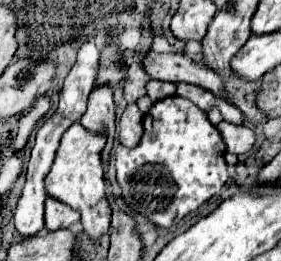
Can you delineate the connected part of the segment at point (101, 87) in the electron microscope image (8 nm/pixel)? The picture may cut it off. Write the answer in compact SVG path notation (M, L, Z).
M96 84L90 98L88 98L88 110L84 112L80 124L92 132L108 132L108 142L104 148L104 170L106 160L112 150L114 140L114 100L112 100L112 88L108 84Z

